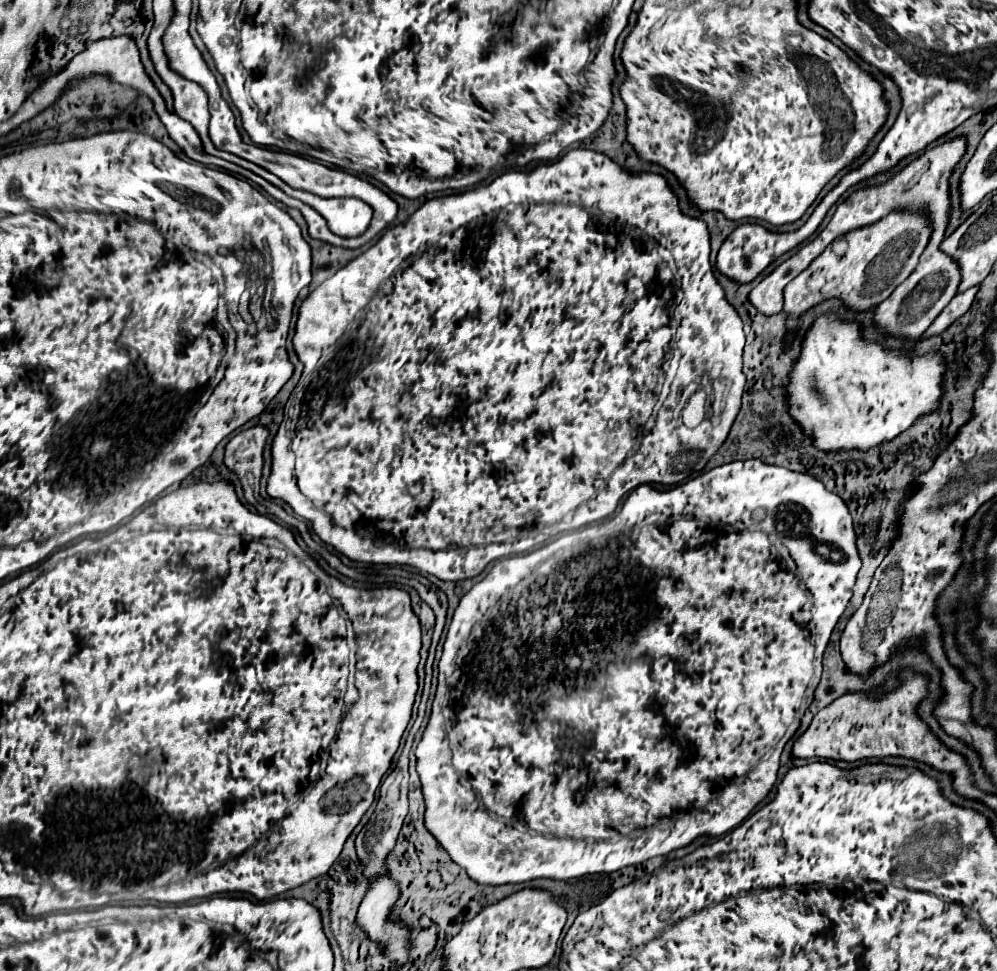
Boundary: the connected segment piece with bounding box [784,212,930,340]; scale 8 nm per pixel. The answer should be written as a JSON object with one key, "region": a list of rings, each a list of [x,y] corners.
{"region":[[[894,212],[880,222],[854,230],[834,240],[822,256],[818,256],[802,274],[798,274],[784,288],[784,312],[788,314],[788,338],[794,340],[798,332],[798,318],[832,298],[842,298],[846,308],[864,312],[886,300],[894,288],[904,282],[918,264],[922,250],[928,244],[930,226],[922,214]]]}

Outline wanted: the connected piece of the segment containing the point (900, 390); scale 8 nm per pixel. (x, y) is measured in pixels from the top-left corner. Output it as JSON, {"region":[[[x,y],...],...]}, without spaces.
{"region":[[[832,314],[832,316],[820,316],[820,318],[816,318],[814,326],[808,330],[808,334],[806,334],[806,338],[802,342],[802,354],[800,354],[800,358],[798,358],[792,374],[790,374],[792,380],[790,380],[790,386],[788,386],[786,400],[790,404],[790,416],[794,416],[794,420],[802,426],[802,430],[816,440],[816,446],[820,450],[848,450],[848,448],[858,448],[858,446],[864,448],[864,450],[868,450],[868,448],[872,448],[872,446],[876,446],[876,444],[880,444],[884,440],[896,438],[900,432],[908,430],[918,416],[922,416],[926,412],[932,412],[936,408],[936,400],[940,398],[940,380],[942,380],[942,374],[944,374],[944,362],[942,362],[940,354],[936,356],[936,352],[934,352],[934,354],[910,358],[908,354],[902,354],[902,352],[890,352],[890,350],[886,350],[886,348],[882,348],[882,346],[878,346],[874,342],[866,342],[862,338],[862,334],[860,334],[858,324],[846,324],[846,322],[842,322],[842,318],[838,318],[838,316]]]}

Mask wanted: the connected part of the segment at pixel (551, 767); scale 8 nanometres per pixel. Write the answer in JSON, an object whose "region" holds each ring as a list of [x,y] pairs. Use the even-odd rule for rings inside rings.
{"region":[[[746,460],[746,462],[730,462],[724,466],[718,466],[694,480],[684,482],[682,486],[676,486],[672,490],[656,490],[648,484],[642,484],[638,488],[634,488],[628,498],[624,500],[620,512],[600,524],[586,524],[580,532],[572,532],[566,534],[530,554],[524,556],[514,556],[514,558],[502,558],[498,560],[492,570],[486,574],[486,578],[482,582],[478,582],[458,604],[454,612],[454,618],[448,626],[448,634],[444,640],[442,656],[438,664],[438,686],[436,690],[436,700],[432,706],[432,714],[428,720],[428,726],[424,730],[424,736],[416,748],[416,770],[422,782],[422,792],[424,792],[424,800],[426,800],[426,828],[438,838],[438,842],[448,850],[450,858],[460,864],[468,876],[478,882],[478,884],[520,884],[520,882],[528,882],[534,878],[556,878],[556,880],[568,880],[568,878],[578,878],[584,874],[598,874],[598,872],[614,872],[626,866],[636,866],[642,864],[654,856],[662,856],[662,854],[670,854],[676,848],[682,848],[686,844],[690,844],[694,838],[708,834],[708,836],[722,836],[726,832],[730,832],[732,828],[736,828],[752,810],[754,806],[766,798],[766,794],[770,792],[770,788],[776,782],[776,770],[780,764],[780,754],[782,748],[786,744],[786,740],[798,730],[796,722],[798,718],[802,718],[802,714],[806,712],[806,708],[812,702],[812,692],[820,682],[820,672],[822,672],[822,654],[826,650],[826,644],[830,640],[830,634],[838,622],[838,618],[842,616],[850,596],[852,596],[852,588],[856,582],[856,574],[860,570],[860,558],[858,558],[858,550],[856,550],[856,534],[854,534],[854,526],[852,526],[852,518],[850,512],[846,508],[846,504],[842,502],[840,496],[828,492],[824,488],[824,484],[820,480],[816,480],[810,474],[804,472],[792,472],[786,468],[778,468],[778,466],[770,466],[764,464],[760,460]],[[440,694],[444,696],[444,710],[440,714]],[[726,752],[728,752],[728,762],[736,764],[730,766],[728,770],[736,770],[734,774],[740,776],[742,770],[746,768],[754,768],[756,766],[756,758],[766,760],[762,762],[762,772],[758,778],[750,778],[746,780],[744,786],[738,786],[734,782],[726,782]],[[514,824],[526,824],[526,828],[516,830]]]}

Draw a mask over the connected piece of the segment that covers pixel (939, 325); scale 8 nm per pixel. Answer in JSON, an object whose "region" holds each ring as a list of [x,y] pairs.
{"region":[[[978,286],[966,290],[964,294],[958,294],[952,298],[952,302],[942,310],[942,314],[930,324],[930,328],[926,330],[926,334],[922,334],[922,340],[928,338],[928,336],[936,336],[936,334],[942,334],[952,322],[956,322],[956,318],[960,318],[972,304],[974,300],[974,294],[978,292]]]}

